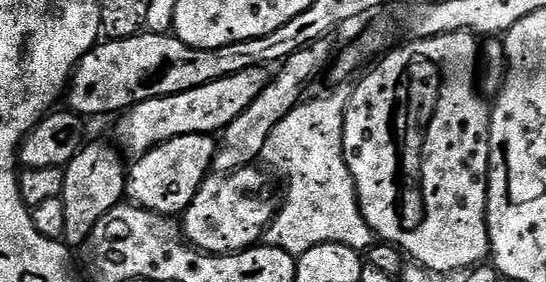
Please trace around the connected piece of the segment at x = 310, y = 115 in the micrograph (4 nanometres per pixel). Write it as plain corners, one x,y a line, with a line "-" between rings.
333,89
330,95
321,95
318,99
306,98
297,104
296,107
291,109
289,113
273,129
271,129
270,135
267,137
266,144
263,146
263,151
260,155
260,162
264,164
266,168
278,171
279,174
285,178
285,191
283,187
283,198
280,200
277,216
269,222
269,228
266,229
263,236
264,242
271,247
278,247
283,249
287,254
294,257
307,253
307,249
315,249
315,245
327,245
328,243
338,243
339,245
347,245
351,249
361,251
362,249
368,249
374,246
375,236
372,229
367,225
367,221
363,217
361,212
361,206
357,200
357,190
355,189
355,181
351,177
351,169
347,169
347,161
345,160
345,150
343,149
343,121
345,120
345,105
349,102
350,92
345,89

